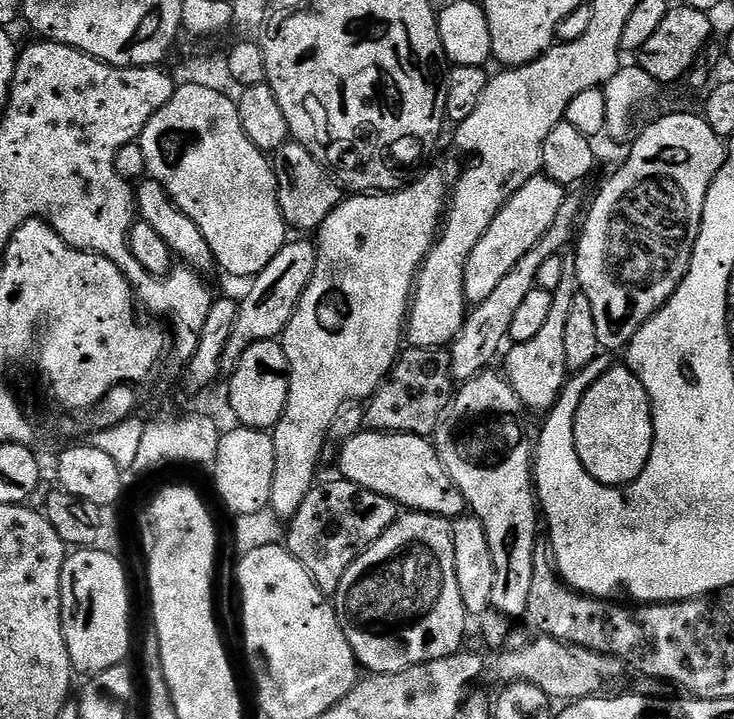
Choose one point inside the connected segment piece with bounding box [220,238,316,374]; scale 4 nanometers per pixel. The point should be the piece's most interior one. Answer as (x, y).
(271, 301)

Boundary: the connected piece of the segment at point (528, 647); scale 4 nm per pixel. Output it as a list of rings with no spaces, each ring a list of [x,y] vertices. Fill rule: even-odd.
[[[537,635],[536,640],[529,639],[520,648],[504,650],[493,662],[492,668],[500,682],[525,680],[538,686],[553,701],[571,702],[587,700],[590,696],[603,693],[607,684],[620,680],[626,671],[623,660],[616,656],[607,656],[605,652],[595,652],[589,648],[579,648],[573,644],[564,644],[549,636]]]

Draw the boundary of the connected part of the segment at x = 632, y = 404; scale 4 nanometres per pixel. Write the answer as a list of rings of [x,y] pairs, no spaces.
[[[609,363],[602,370],[602,378],[594,378],[594,382],[590,382],[590,390],[579,393],[576,404],[576,417],[571,417],[570,427],[574,438],[572,439],[572,456],[576,456],[576,461],[582,462],[582,470],[584,476],[592,480],[596,488],[603,488],[607,491],[621,491],[625,486],[633,487],[639,481],[642,475],[646,474],[647,463],[650,462],[650,450],[654,446],[654,418],[652,417],[652,403],[646,394],[646,386],[642,386],[642,378],[638,374],[634,374],[634,370],[628,367],[627,363],[620,364]]]

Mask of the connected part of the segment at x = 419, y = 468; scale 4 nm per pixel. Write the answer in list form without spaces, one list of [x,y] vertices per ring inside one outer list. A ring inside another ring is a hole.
[[[361,430],[356,435],[339,445],[340,472],[343,479],[354,482],[374,494],[382,494],[390,498],[401,509],[413,512],[429,512],[431,516],[459,518],[465,515],[466,505],[464,495],[458,491],[455,482],[448,477],[448,472],[442,466],[436,445],[431,439],[405,432],[370,432]]]

